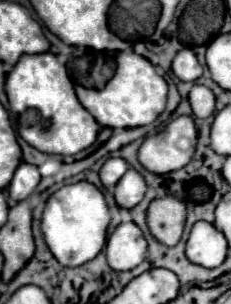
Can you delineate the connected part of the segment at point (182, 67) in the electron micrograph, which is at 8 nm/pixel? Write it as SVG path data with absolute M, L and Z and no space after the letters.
M182 49L172 61L172 71L182 81L196 81L202 75L202 67L192 49Z

